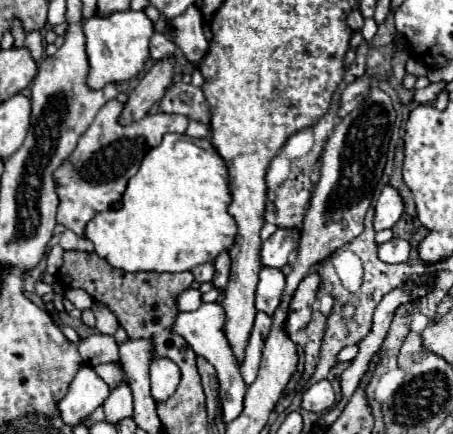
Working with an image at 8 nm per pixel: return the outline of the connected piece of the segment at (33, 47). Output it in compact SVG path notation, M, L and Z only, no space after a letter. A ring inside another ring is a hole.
M30 32L30 34L26 36L26 40L24 40L24 46L26 46L26 50L30 52L30 56L38 62L40 56L42 56L42 52L44 52L42 34L40 34L40 32Z

